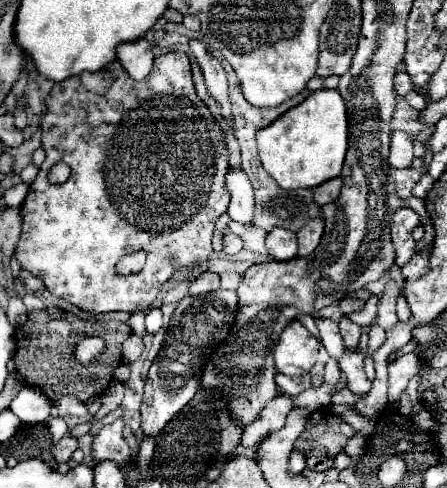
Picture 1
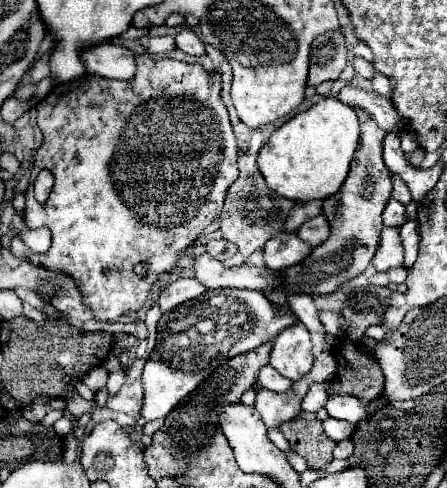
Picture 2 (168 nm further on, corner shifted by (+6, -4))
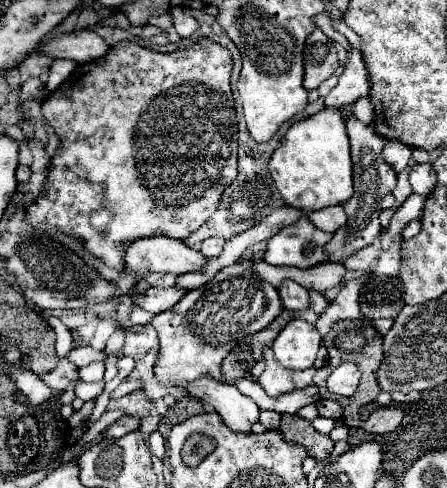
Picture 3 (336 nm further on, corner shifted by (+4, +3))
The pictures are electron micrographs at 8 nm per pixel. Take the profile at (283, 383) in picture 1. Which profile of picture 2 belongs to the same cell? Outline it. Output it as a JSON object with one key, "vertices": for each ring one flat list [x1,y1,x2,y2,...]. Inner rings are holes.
{"vertices":[[270,365,262,367,262,371,258,373,256,383,258,383,260,387,270,389,270,391,276,391,276,393,284,393,284,391,288,391,288,389,292,387,292,381,286,379,286,377,282,377,282,375,280,375,274,367,270,367]]}

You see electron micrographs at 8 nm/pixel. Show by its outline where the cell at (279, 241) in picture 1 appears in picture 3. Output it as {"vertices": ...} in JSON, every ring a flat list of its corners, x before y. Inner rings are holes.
{"vertices":[[304,218,300,222,282,228,268,240,264,260,272,266,298,266,310,268,324,262,324,244,332,234,320,232]]}

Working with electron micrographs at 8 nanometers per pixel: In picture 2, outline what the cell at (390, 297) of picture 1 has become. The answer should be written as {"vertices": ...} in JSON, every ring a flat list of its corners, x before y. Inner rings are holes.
{"vertices":[[384,227,380,233,380,245,372,259,372,265,378,271,388,271,392,267,400,267,402,263,402,243,398,227]]}

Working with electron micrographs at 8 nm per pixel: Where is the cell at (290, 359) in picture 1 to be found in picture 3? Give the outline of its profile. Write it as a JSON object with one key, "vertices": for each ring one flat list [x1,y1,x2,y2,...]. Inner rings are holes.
{"vertices":[[290,320,272,344,274,358,288,370,312,368,320,348,318,330,306,320]]}

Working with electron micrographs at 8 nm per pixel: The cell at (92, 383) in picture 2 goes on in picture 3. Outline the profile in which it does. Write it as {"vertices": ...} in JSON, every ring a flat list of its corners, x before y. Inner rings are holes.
{"vertices":[[80,346,80,348,74,348,74,350,68,354,68,360,70,360,76,368,82,368,82,366,88,366,88,364,92,364,92,362,104,362,104,360,106,360,106,354,94,350,92,346]]}

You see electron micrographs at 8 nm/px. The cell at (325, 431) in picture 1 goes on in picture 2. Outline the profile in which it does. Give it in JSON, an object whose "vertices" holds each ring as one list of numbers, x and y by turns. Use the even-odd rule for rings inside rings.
{"vertices":[[302,411,292,421,282,423,282,433,292,451,308,461,310,469,320,471,332,461,332,449,336,443,324,435,322,421,318,421,314,413]]}

